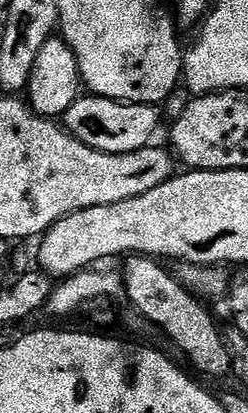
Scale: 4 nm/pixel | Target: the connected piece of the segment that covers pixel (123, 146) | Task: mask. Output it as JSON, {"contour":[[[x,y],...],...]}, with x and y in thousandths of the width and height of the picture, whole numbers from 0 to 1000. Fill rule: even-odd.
{"contour":[[[379,228],[323,230],[246,283],[270,322],[310,344],[423,373],[520,373],[597,356],[641,310],[645,264],[617,252],[496,252]]]}

